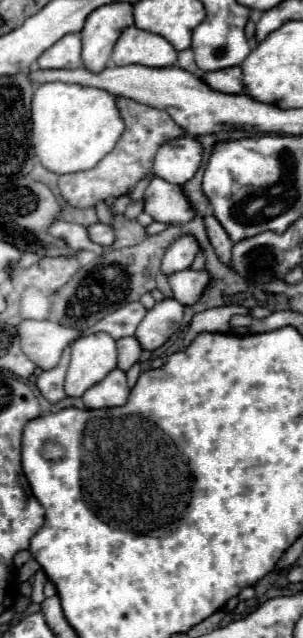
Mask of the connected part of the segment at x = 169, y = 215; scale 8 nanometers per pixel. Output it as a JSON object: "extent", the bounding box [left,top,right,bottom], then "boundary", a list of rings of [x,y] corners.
{"extent":[145,177,197,225],"boundary":[[[153,177],[145,189],[145,213],[149,213],[155,221],[169,225],[189,223],[197,215],[183,187],[167,183],[161,177]]]}

